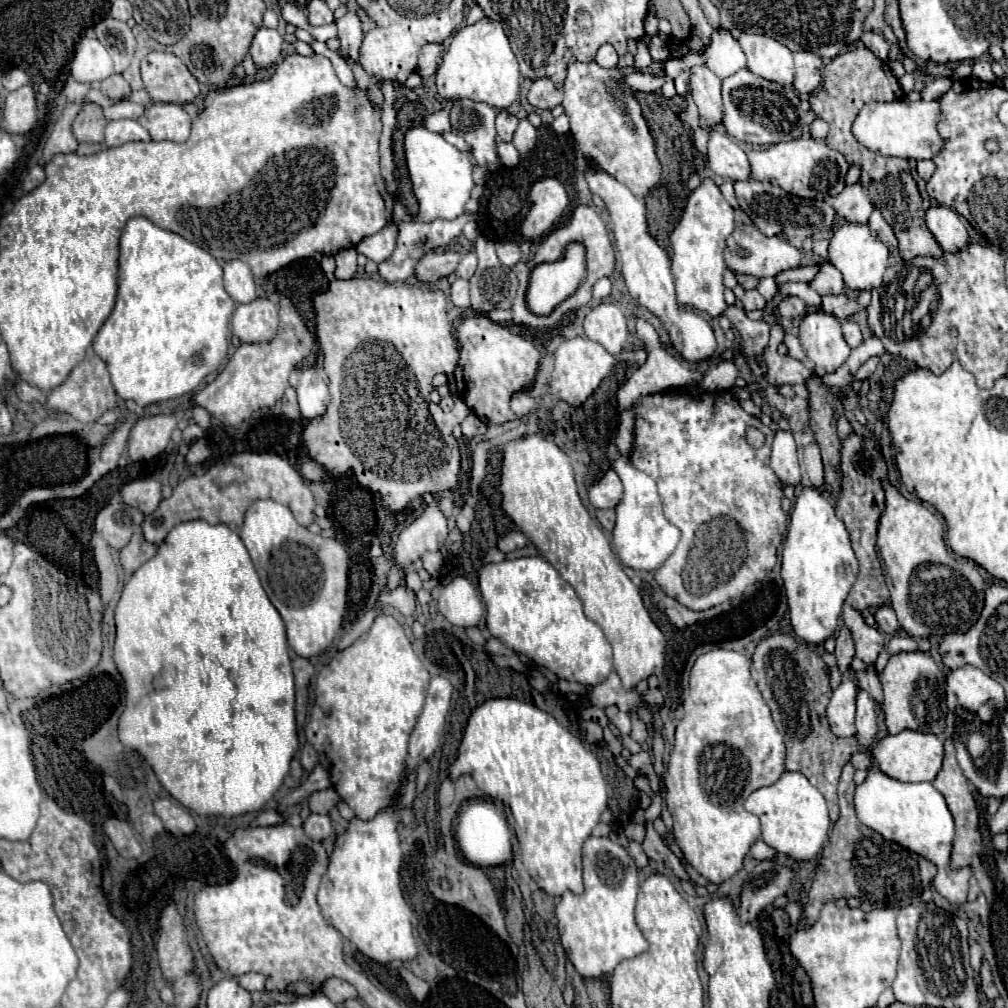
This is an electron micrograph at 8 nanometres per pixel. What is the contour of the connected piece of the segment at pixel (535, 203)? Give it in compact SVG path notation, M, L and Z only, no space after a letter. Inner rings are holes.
M552 177L532 185L530 201L532 207L528 211L526 221L522 223L522 233L531 241L545 236L571 203L564 185Z

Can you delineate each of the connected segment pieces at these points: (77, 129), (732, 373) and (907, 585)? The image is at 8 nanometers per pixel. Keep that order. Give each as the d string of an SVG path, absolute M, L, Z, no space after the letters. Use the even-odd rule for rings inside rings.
M84 103L82 113L72 123L72 133L78 143L102 143L104 141L106 119L102 117L102 109L94 103Z
M721 362L709 369L702 380L706 391L727 391L735 385L738 371L734 362Z
M892 485L886 489L886 509L878 525L876 546L886 573L886 583L890 589L890 603L904 631L910 637L944 637L948 633L968 631L980 617L984 609L984 579L978 573L978 565L970 559L954 555L944 543L947 525L943 517L930 505L920 501L910 501L902 497Z

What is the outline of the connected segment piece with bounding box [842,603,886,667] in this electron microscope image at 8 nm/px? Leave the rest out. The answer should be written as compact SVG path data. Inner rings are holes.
M844 603L842 607L842 619L844 619L844 625L852 631L856 657L860 657L868 667L872 667L884 649L884 641L886 641L884 633L880 633L876 627L868 627L860 611L852 609L848 603Z

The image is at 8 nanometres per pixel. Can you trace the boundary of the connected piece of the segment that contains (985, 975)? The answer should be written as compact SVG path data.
M982 961L980 975L982 975L982 991L984 991L984 995L986 995L990 1001L994 1001L994 999L998 997L998 989L996 989L996 985L994 985L994 981L992 981L992 973L990 973L990 967L988 967L986 961Z

